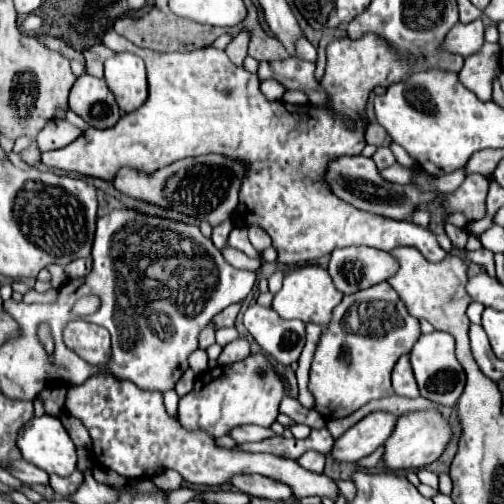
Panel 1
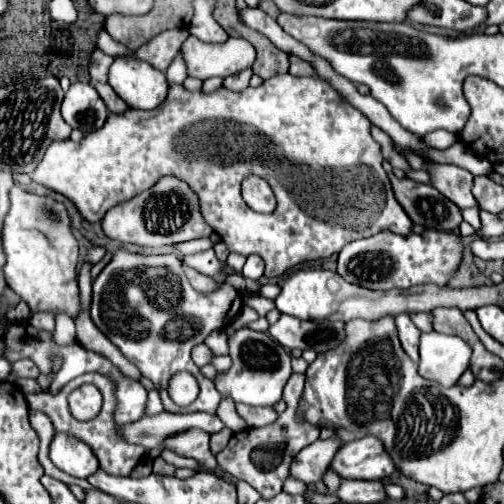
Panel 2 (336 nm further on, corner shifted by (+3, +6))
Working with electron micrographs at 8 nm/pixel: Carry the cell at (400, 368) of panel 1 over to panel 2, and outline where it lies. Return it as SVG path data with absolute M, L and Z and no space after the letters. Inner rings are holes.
M409 314L395 316L395 326L397 326L397 334L399 334L403 350L409 354L409 358L413 362L419 362L419 336L421 336L421 332L411 322L411 316Z

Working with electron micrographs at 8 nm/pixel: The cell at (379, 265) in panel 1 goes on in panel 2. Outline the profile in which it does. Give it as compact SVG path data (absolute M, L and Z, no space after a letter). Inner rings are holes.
M425 230L423 234L399 236L393 232L381 232L357 242L349 242L337 260L337 274L351 284L371 288L371 290L391 290L391 288L411 288L415 284L433 282L437 286L447 286L447 282L457 272L463 260L461 238L449 232Z

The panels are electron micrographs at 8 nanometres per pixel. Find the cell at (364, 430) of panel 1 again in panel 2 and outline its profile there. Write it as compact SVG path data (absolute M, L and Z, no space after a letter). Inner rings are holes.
M329 438L329 440L315 440L313 444L309 444L309 448L303 448L291 462L289 466L289 474L295 480L309 484L317 484L327 468L329 462L333 460L337 446L341 446L341 440L337 438Z

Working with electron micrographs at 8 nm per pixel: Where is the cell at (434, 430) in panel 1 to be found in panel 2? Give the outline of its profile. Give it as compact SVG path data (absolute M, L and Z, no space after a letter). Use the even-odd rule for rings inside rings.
M365 436L339 446L329 468L341 478L351 480L383 480L395 470L381 440L375 436Z

